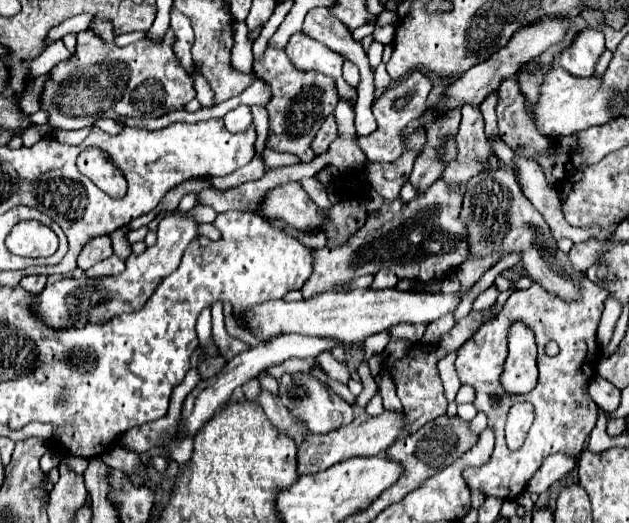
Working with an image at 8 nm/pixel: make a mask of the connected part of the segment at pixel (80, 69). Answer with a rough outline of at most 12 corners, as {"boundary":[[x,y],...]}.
{"boundary":[[80,34],[40,106],[48,126],[160,118],[196,96],[162,44]]}

